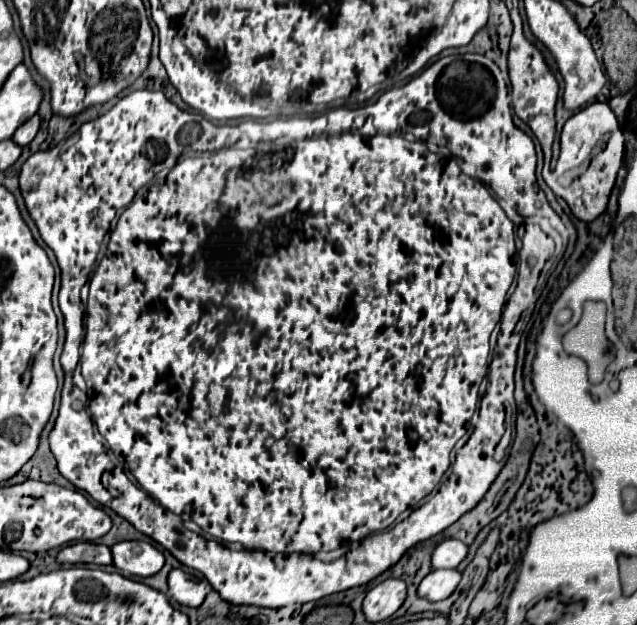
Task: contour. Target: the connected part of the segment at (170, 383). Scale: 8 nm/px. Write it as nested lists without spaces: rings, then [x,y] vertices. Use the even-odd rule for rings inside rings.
[[[462,54],[462,56],[446,56],[446,58],[440,58],[440,60],[436,60],[436,62],[434,62],[434,64],[432,64],[432,66],[428,66],[428,68],[426,68],[426,70],[424,70],[424,72],[422,72],[422,74],[418,74],[418,76],[414,76],[414,78],[412,78],[412,80],[410,80],[410,82],[408,82],[408,84],[406,84],[406,86],[400,86],[400,88],[392,88],[392,90],[386,90],[386,92],[384,92],[384,94],[382,94],[382,96],[380,96],[380,98],[378,98],[378,102],[376,102],[376,104],[367,104],[367,105],[365,105],[365,106],[363,106],[363,107],[359,107],[359,108],[357,108],[357,109],[349,109],[349,108],[345,108],[345,107],[340,107],[340,98],[338,98],[338,100],[332,100],[332,102],[328,102],[328,104],[320,104],[320,106],[318,106],[318,112],[314,112],[314,114],[300,114],[300,116],[268,116],[268,118],[232,118],[232,120],[213,120],[213,124],[214,124],[214,125],[215,125],[215,126],[212,126],[212,124],[210,124],[210,122],[208,122],[208,120],[206,120],[206,118],[202,118],[202,116],[200,116],[200,114],[190,114],[190,112],[184,112],[184,110],[180,110],[180,108],[178,108],[178,106],[174,106],[174,104],[172,104],[172,102],[170,102],[170,100],[168,100],[168,98],[166,98],[166,96],[164,96],[164,94],[162,94],[162,92],[150,92],[150,90],[138,90],[138,92],[132,92],[132,94],[128,94],[128,96],[124,96],[124,98],[122,98],[122,100],[118,100],[118,104],[116,104],[116,106],[114,106],[114,108],[112,108],[112,110],[110,110],[110,112],[106,112],[106,114],[104,114],[104,116],[100,116],[100,118],[96,118],[96,120],[90,120],[90,122],[86,122],[86,124],[82,124],[82,126],[80,126],[80,130],[78,130],[78,134],[76,134],[76,142],[74,142],[74,144],[72,144],[72,146],[70,146],[70,148],[68,148],[68,150],[66,150],[66,152],[64,152],[64,154],[60,154],[60,156],[58,156],[58,158],[50,158],[50,156],[48,156],[48,154],[40,154],[40,156],[30,156],[30,158],[28,158],[28,160],[26,160],[26,162],[24,162],[24,166],[22,166],[22,170],[20,170],[20,190],[22,190],[22,196],[24,196],[24,202],[26,202],[26,208],[28,208],[28,212],[30,212],[30,216],[32,216],[32,220],[34,220],[34,222],[36,222],[36,226],[38,226],[38,230],[40,230],[40,236],[42,236],[42,240],[44,240],[44,242],[46,242],[46,244],[48,244],[48,246],[50,246],[50,248],[52,248],[52,250],[54,250],[54,254],[56,254],[56,259],[57,259],[57,262],[58,262],[58,266],[60,266],[60,270],[61,270],[61,280],[62,280],[62,284],[60,284],[60,291],[59,291],[59,294],[58,294],[58,300],[59,300],[59,306],[60,306],[60,310],[61,310],[61,311],[62,311],[62,314],[63,314],[63,315],[64,315],[64,326],[66,326],[66,344],[64,344],[64,352],[62,352],[62,368],[64,368],[64,372],[66,372],[66,380],[64,380],[64,388],[62,388],[62,404],[60,404],[60,414],[58,414],[58,418],[56,418],[56,422],[54,422],[54,428],[52,428],[52,432],[50,432],[50,436],[48,436],[48,442],[50,442],[50,450],[52,450],[52,454],[54,454],[54,458],[56,458],[56,462],[58,462],[58,470],[60,470],[60,474],[62,474],[62,476],[64,476],[64,478],[68,478],[68,480],[70,480],[70,482],[72,482],[72,484],[74,484],[74,486],[76,486],[76,488],[80,488],[80,490],[86,490],[86,492],[88,492],[88,494],[90,494],[90,496],[92,496],[92,498],[94,498],[94,500],[96,500],[96,502],[100,502],[100,504],[102,504],[102,506],[110,506],[110,508],[112,508],[112,510],[114,510],[114,512],[116,512],[116,514],[120,514],[120,516],[122,516],[122,518],[126,518],[126,520],[128,520],[128,522],[130,522],[130,524],[132,524],[132,526],[134,526],[134,528],[136,528],[136,530],[138,530],[138,532],[142,532],[142,534],[146,534],[146,536],[150,536],[150,538],[152,538],[152,540],[156,540],[156,542],[158,542],[158,544],[162,544],[162,546],[164,546],[164,548],[166,548],[166,550],[170,550],[170,552],[172,552],[172,556],[174,556],[174,558],[176,558],[176,560],[180,560],[180,562],[182,562],[182,564],[184,564],[184,566],[190,566],[190,568],[194,568],[194,570],[198,570],[198,572],[202,572],[202,574],[204,574],[204,576],[206,576],[206,580],[208,580],[208,582],[210,582],[210,584],[212,584],[212,588],[214,588],[214,590],[216,590],[216,592],[218,592],[218,594],[220,594],[220,596],[222,596],[222,598],[224,598],[224,600],[226,600],[226,602],[232,602],[232,604],[254,604],[254,606],[264,606],[264,608],[280,608],[280,606],[290,606],[290,604],[298,604],[298,600],[308,600],[308,602],[316,602],[316,600],[320,600],[320,598],[324,598],[324,596],[330,596],[330,594],[336,594],[336,592],[342,592],[342,590],[348,590],[348,588],[354,588],[354,586],[362,586],[362,584],[368,584],[368,582],[370,582],[370,580],[374,580],[374,578],[376,578],[376,576],[380,576],[380,574],[382,574],[382,572],[384,572],[384,570],[386,570],[386,568],[390,568],[390,566],[392,566],[392,564],[396,564],[396,560],[400,560],[400,558],[402,558],[402,554],[404,554],[404,552],[406,552],[406,550],[408,550],[408,548],[412,548],[412,546],[414,546],[414,544],[418,544],[418,542],[420,542],[420,540],[424,540],[424,538],[430,538],[430,536],[435,536],[435,535],[436,535],[436,534],[439,534],[439,533],[440,533],[440,532],[442,532],[442,531],[444,531],[444,530],[446,530],[446,528],[448,528],[448,526],[450,526],[450,524],[454,524],[454,522],[456,522],[456,520],[458,520],[458,518],[460,518],[460,516],[462,516],[462,514],[464,514],[464,512],[468,512],[468,510],[470,510],[470,508],[474,508],[474,504],[476,504],[476,502],[480,502],[480,498],[482,498],[482,496],[484,496],[484,494],[486,494],[486,490],[488,490],[488,488],[490,488],[490,484],[492,484],[492,482],[494,482],[494,478],[496,478],[496,476],[498,476],[498,472],[500,472],[500,468],[502,468],[502,464],[500,464],[500,462],[496,462],[496,460],[494,460],[494,458],[492,458],[492,454],[494,454],[494,450],[495,450],[495,448],[496,448],[496,446],[497,446],[497,444],[498,444],[498,442],[499,442],[499,441],[500,441],[500,439],[501,439],[501,437],[502,437],[502,435],[503,435],[503,434],[504,434],[504,432],[505,432],[505,408],[504,408],[504,405],[503,405],[503,404],[502,404],[502,402],[504,402],[504,401],[507,401],[507,399],[508,399],[508,401],[509,401],[509,399],[510,399],[510,400],[511,400],[511,399],[514,399],[514,389],[515,389],[515,382],[514,382],[514,373],[515,373],[515,368],[516,368],[516,360],[517,360],[517,349],[518,349],[518,346],[519,346],[519,343],[520,343],[520,340],[521,340],[521,334],[515,334],[515,335],[514,335],[514,334],[513,334],[513,333],[512,333],[512,331],[511,331],[511,332],[510,332],[510,329],[511,329],[511,330],[512,330],[512,329],[514,329],[514,328],[515,328],[515,326],[516,326],[516,323],[517,323],[517,322],[518,322],[518,321],[519,321],[519,319],[520,319],[520,316],[521,316],[521,315],[522,315],[522,313],[523,313],[523,312],[524,312],[524,311],[525,311],[525,310],[532,310],[532,308],[533,308],[533,307],[534,307],[534,304],[535,304],[535,302],[536,302],[536,300],[537,300],[537,298],[538,298],[538,280],[540,280],[540,274],[542,274],[542,268],[544,268],[544,262],[546,262],[546,260],[548,260],[548,258],[550,258],[550,254],[554,254],[554,248],[556,248],[556,242],[554,242],[554,234],[556,234],[556,232],[560,232],[560,236],[566,236],[566,228],[564,228],[564,224],[562,224],[562,220],[560,220],[560,216],[558,216],[558,214],[556,214],[556,212],[554,212],[554,210],[552,210],[552,208],[550,208],[550,204],[548,204],[548,200],[546,200],[546,196],[544,196],[544,194],[540,194],[540,190],[538,190],[538,188],[536,188],[536,150],[534,150],[534,142],[532,142],[532,138],[530,138],[530,136],[528,136],[528,134],[524,134],[524,132],[522,132],[522,130],[520,130],[520,128],[518,128],[518,126],[514,126],[514,122],[512,122],[512,112],[510,112],[510,96],[508,96],[508,86],[506,86],[506,80],[504,80],[504,78],[502,78],[502,72],[500,72],[500,68],[498,68],[498,64],[496,64],[496,62],[492,62],[492,60],[490,60],[490,58],[486,58],[486,56],[482,56],[482,54]],[[454,62],[462,62],[462,64],[466,64],[466,66],[470,66],[470,68],[480,68],[480,66],[482,66],[482,68],[486,68],[486,70],[488,70],[488,72],[490,72],[490,74],[492,74],[492,80],[488,80],[488,78],[456,78],[456,74],[454,74],[454,76],[452,76],[452,74],[450,74],[450,76],[448,76],[448,78],[452,78],[452,80],[446,80],[446,78],[444,78],[444,72],[446,72],[446,68],[450,68],[450,66],[452,66],[452,64],[454,64]],[[368,116],[372,116],[372,120],[374,120],[374,128],[376,128],[376,134],[374,134],[374,136],[370,136],[370,138],[366,138],[366,136],[362,136],[362,134],[358,134],[358,132],[354,132],[354,129],[356,129],[356,130],[358,130],[358,129],[360,129],[360,128],[362,128],[362,126],[364,126],[364,122],[366,122],[366,118],[368,118]],[[406,134],[412,134],[412,136],[414,136],[414,138],[416,138],[416,140],[414,140],[414,138],[412,138],[412,140],[408,140],[408,138],[406,138]],[[426,142],[436,142],[436,146],[440,146],[440,148],[446,148],[446,150],[448,150],[448,152],[450,152],[450,154],[452,154],[452,156],[454,156],[454,158],[456,158],[456,160],[452,160],[452,156],[440,156],[440,154],[438,154],[438,152],[432,152],[432,150],[430,150],[430,148],[428,148],[428,144],[426,144]],[[252,148],[254,148],[254,152],[256,152],[256,158],[258,158],[258,156],[260,156],[260,158],[262,158],[262,162],[258,162],[258,164],[260,164],[260,166],[258,166],[258,168],[256,168],[256,170],[258,170],[258,172],[256,172],[256,174],[254,174],[254,172],[248,172],[248,152],[250,152],[250,150],[252,150]],[[458,160],[464,160],[464,162],[468,162],[468,164],[474,164],[474,166],[476,166],[476,178],[478,178],[478,180],[476,180],[476,178],[470,178],[470,176],[466,176],[466,174],[464,174],[464,172],[462,172],[462,170],[460,170],[460,166],[458,166]],[[127,206],[130,206],[130,208],[126,208],[126,210],[124,210],[124,214],[120,214],[120,218],[118,218],[118,226],[116,226],[116,228],[114,228],[114,232],[112,232],[112,234],[111,234],[111,229],[110,229],[110,222],[112,222],[112,220],[114,220],[114,216],[116,216],[116,214],[118,214],[118,210],[120,210],[120,208],[125,208],[125,207],[127,207]],[[500,206],[502,206],[502,208],[504,208],[504,210],[514,210],[514,212],[518,212],[518,214],[520,214],[520,218],[522,218],[522,222],[520,222],[520,224],[518,224],[518,238],[520,238],[520,240],[522,240],[522,250],[520,250],[520,268],[518,268],[518,286],[516,286],[516,288],[515,288],[515,290],[514,290],[514,292],[513,292],[513,293],[512,293],[512,296],[510,296],[510,298],[508,298],[508,302],[506,302],[506,292],[508,292],[508,290],[509,290],[509,288],[510,288],[510,286],[511,286],[511,284],[512,284],[512,280],[514,280],[514,277],[515,277],[515,274],[516,274],[516,270],[517,270],[517,255],[518,255],[518,253],[517,253],[517,248],[516,248],[516,244],[515,244],[515,230],[514,230],[514,224],[512,224],[512,220],[510,220],[510,218],[508,218],[508,216],[506,216],[506,214],[504,214],[504,210],[502,210],[502,208],[500,208]],[[109,236],[110,236],[110,240],[108,240],[108,246],[106,246],[106,248],[108,248],[108,250],[106,250],[106,254],[104,254],[104,258],[102,258],[102,260],[100,260],[100,262],[98,262],[98,266],[96,266],[96,270],[94,270],[94,276],[92,276],[92,280],[90,280],[90,296],[88,296],[88,332],[86,332],[86,338],[84,338],[84,344],[82,344],[82,326],[84,326],[84,320],[82,320],[82,318],[84,318],[84,308],[78,308],[78,306],[79,306],[79,305],[78,305],[78,304],[81,304],[81,303],[82,303],[82,302],[81,302],[81,296],[80,296],[80,291],[81,291],[81,288],[82,288],[82,286],[84,286],[84,282],[86,282],[86,280],[88,280],[88,276],[90,276],[90,272],[92,272],[92,268],[94,268],[94,262],[96,262],[96,258],[98,258],[98,252],[100,252],[100,246],[102,246],[102,242],[104,242],[104,241],[105,241],[105,240],[106,240],[106,238],[108,238],[108,237],[109,237]],[[498,320],[500,320],[500,323],[501,323],[501,324],[500,324],[500,329],[503,329],[503,330],[501,330],[501,331],[500,331],[500,332],[502,332],[502,333],[503,333],[503,335],[500,335],[500,336],[498,336],[498,340],[497,340],[497,344],[496,344],[496,346],[495,346],[495,348],[494,348],[494,350],[493,350],[493,353],[492,353],[492,356],[491,356],[491,361],[490,361],[490,364],[489,364],[489,366],[488,366],[488,338],[490,338],[490,332],[492,332],[492,330],[494,330],[494,326],[496,326],[496,324],[498,324]],[[78,360],[80,360],[80,366],[82,366],[82,376],[84,376],[84,380],[86,380],[86,386],[88,386],[88,400],[90,400],[90,404],[88,404],[88,406],[90,406],[90,412],[92,412],[92,418],[94,418],[94,420],[96,420],[96,426],[98,426],[98,430],[100,430],[100,434],[102,434],[102,436],[104,436],[104,438],[106,438],[106,442],[108,442],[108,446],[110,446],[110,450],[112,450],[112,452],[114,452],[114,454],[116,454],[116,458],[118,458],[118,460],[120,460],[120,464],[122,464],[122,468],[124,468],[124,472],[126,472],[126,474],[130,474],[130,476],[132,476],[132,478],[134,478],[134,480],[136,480],[136,484],[138,484],[138,486],[140,486],[140,488],[138,488],[138,486],[134,486],[134,482],[132,482],[132,480],[130,480],[130,478],[128,478],[128,476],[126,476],[126,474],[124,474],[124,472],[122,472],[122,470],[114,470],[114,468],[112,468],[112,462],[110,462],[110,460],[108,460],[108,454],[106,454],[106,448],[104,448],[104,444],[102,444],[102,442],[98,442],[98,440],[96,440],[96,438],[94,438],[94,432],[92,432],[92,426],[94,426],[94,424],[92,424],[92,418],[90,418],[90,414],[88,414],[88,412],[86,412],[86,408],[84,408],[84,394],[82,394],[82,390],[80,390],[80,388],[76,388],[76,386],[74,386],[74,382],[72,382],[72,370],[74,370],[74,366],[76,366],[76,364],[78,364]],[[486,366],[488,366],[488,369],[487,369],[487,376],[488,376],[488,385],[487,385],[487,390],[486,390],[486,392],[485,392],[485,394],[484,394],[484,396],[483,396],[483,398],[482,398],[482,399],[481,399],[481,402],[480,402],[480,408],[479,408],[479,414],[478,414],[478,422],[477,422],[477,424],[476,424],[476,425],[475,425],[475,426],[474,426],[474,430],[473,430],[473,432],[472,432],[472,434],[471,434],[471,435],[470,435],[470,437],[469,437],[469,439],[468,439],[468,441],[467,441],[467,442],[466,442],[466,444],[465,444],[465,445],[464,445],[464,446],[463,446],[463,447],[462,447],[462,448],[461,448],[461,449],[459,449],[459,450],[458,450],[458,451],[457,451],[457,454],[456,454],[456,458],[455,458],[455,462],[454,462],[454,470],[452,470],[452,474],[450,474],[450,476],[448,476],[448,480],[446,480],[446,482],[444,482],[444,484],[442,484],[442,486],[440,486],[440,490],[438,490],[438,492],[436,492],[436,494],[434,494],[434,496],[432,496],[432,498],[430,498],[430,500],[428,500],[428,502],[426,502],[426,504],[422,504],[422,506],[420,506],[420,508],[416,508],[416,510],[412,510],[412,512],[410,512],[410,516],[408,516],[408,518],[406,518],[406,520],[402,520],[402,522],[400,522],[400,524],[394,524],[394,520],[396,520],[396,518],[398,518],[398,516],[400,516],[400,514],[402,514],[402,512],[404,512],[404,510],[406,510],[406,508],[414,508],[414,506],[416,506],[416,504],[418,504],[418,502],[420,502],[420,500],[422,500],[422,498],[426,498],[426,496],[428,496],[428,494],[430,494],[430,492],[432,492],[432,490],[434,490],[434,488],[436,488],[436,484],[438,484],[438,482],[440,482],[440,478],[442,478],[442,474],[444,474],[444,472],[446,472],[446,468],[448,468],[448,466],[450,466],[450,450],[452,450],[452,448],[454,448],[454,444],[456,444],[456,440],[458,440],[458,438],[460,438],[460,436],[464,436],[464,434],[466,434],[466,430],[468,430],[468,424],[470,424],[470,418],[472,418],[472,414],[474,414],[474,410],[476,410],[476,404],[478,404],[478,386],[480,386],[480,382],[482,382],[482,378],[484,378],[484,374],[486,374]],[[104,472],[112,472],[112,474],[114,474],[114,476],[112,476],[112,480],[110,480],[110,484],[108,484],[108,488],[106,488],[106,486],[104,486],[104,484],[102,484],[102,474],[104,474]],[[174,512],[176,512],[176,514],[177,514],[177,515],[180,515],[180,516],[181,516],[181,517],[182,517],[182,518],[183,518],[183,519],[184,519],[184,517],[186,517],[186,520],[194,520],[194,522],[196,522],[196,524],[198,524],[198,525],[199,525],[199,526],[200,526],[200,527],[201,527],[201,528],[202,528],[202,529],[203,529],[203,530],[204,530],[204,532],[208,532],[208,534],[210,534],[210,536],[214,536],[214,538],[216,538],[216,540],[208,540],[208,538],[204,538],[204,536],[202,536],[202,534],[198,534],[198,532],[192,532],[192,530],[188,530],[188,528],[186,528],[186,526],[184,526],[184,522],[182,522],[182,520],[180,520],[180,516],[176,516],[176,514],[174,514]],[[220,540],[224,540],[224,542],[240,542],[240,544],[242,544],[242,546],[244,546],[244,548],[242,548],[242,550],[230,550],[230,548],[228,548],[228,546],[226,546],[226,544],[222,544],[222,542],[220,542]],[[342,546],[346,546],[346,550],[344,550],[344,552],[342,552],[342,556],[338,556],[338,558],[334,558],[334,560],[330,560],[330,562],[326,562],[326,560],[320,560],[320,558],[316,558],[316,552],[330,552],[330,550],[336,550],[336,548],[342,548]]]

